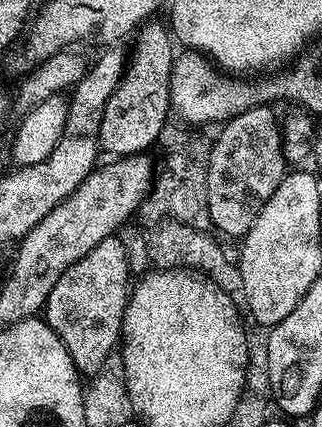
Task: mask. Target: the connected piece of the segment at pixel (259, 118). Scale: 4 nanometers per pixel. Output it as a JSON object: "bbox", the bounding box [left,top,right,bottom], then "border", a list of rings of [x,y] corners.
{"bbox":[206,104,288,237],"border":[[[255,104],[236,117],[226,120],[210,150],[207,153],[206,165],[206,203],[208,204],[211,225],[228,236],[245,237],[256,216],[266,206],[266,202],[279,187],[280,180],[288,172],[288,163],[283,155],[282,133],[279,118],[266,104]]]}

